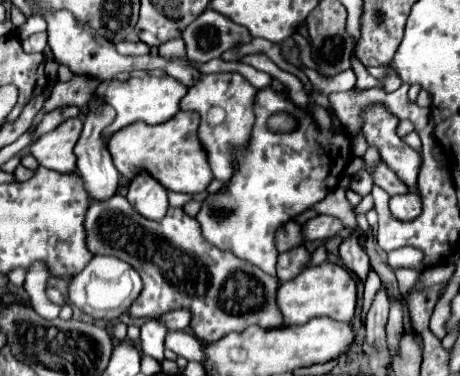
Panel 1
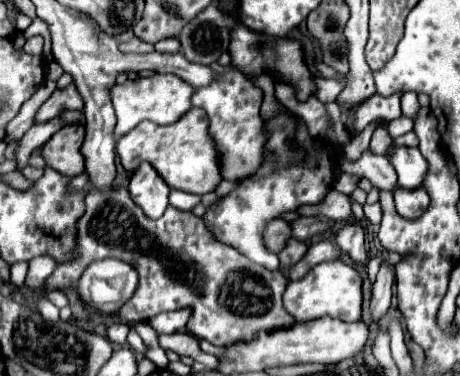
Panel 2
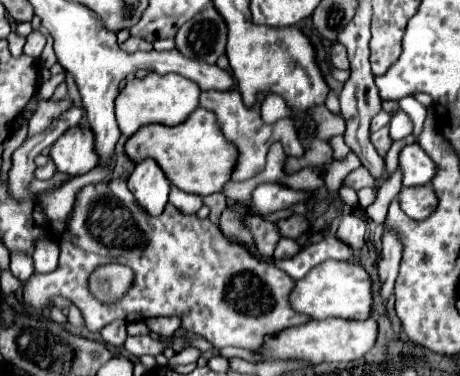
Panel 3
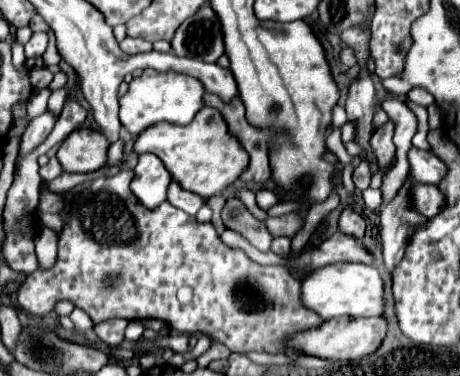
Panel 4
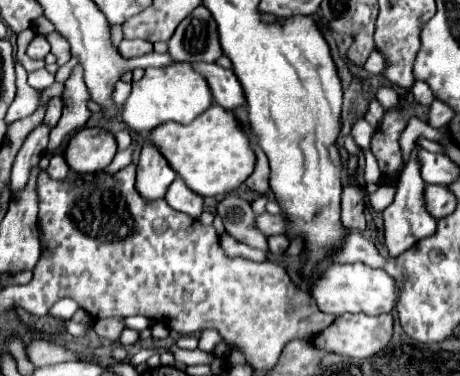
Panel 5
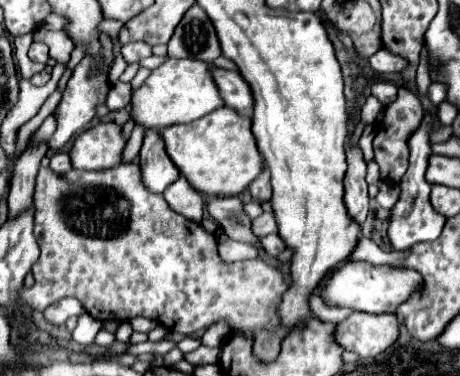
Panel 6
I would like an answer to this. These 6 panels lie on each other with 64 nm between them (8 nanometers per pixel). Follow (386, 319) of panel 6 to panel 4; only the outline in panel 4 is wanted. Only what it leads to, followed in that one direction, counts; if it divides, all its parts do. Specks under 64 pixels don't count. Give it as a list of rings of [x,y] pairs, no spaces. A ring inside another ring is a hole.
[[[340,316],[340,318],[330,318],[316,330],[296,334],[286,346],[306,352],[308,356],[320,356],[320,358],[328,358],[328,360],[360,360],[380,348],[382,340],[386,336],[386,330],[388,330],[388,324],[386,324],[384,316],[376,316],[376,318]]]

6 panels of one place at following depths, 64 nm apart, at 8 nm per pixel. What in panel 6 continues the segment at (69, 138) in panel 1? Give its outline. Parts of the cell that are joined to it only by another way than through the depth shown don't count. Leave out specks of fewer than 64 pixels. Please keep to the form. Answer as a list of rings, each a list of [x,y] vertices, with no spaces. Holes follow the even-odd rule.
[[[100,122],[98,126],[82,132],[72,150],[70,150],[70,156],[72,156],[72,166],[78,168],[78,170],[106,170],[106,168],[114,168],[118,164],[122,164],[122,152],[126,148],[128,140],[124,138],[122,134],[122,126],[116,124],[116,122]]]

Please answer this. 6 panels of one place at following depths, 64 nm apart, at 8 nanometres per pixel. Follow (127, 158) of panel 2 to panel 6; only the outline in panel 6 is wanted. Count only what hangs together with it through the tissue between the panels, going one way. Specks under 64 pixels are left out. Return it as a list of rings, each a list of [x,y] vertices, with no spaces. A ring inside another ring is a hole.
[[[222,106],[196,122],[168,126],[162,130],[162,138],[172,162],[202,194],[238,196],[248,190],[248,184],[264,170],[264,160],[252,136],[250,116],[244,116],[228,106]]]

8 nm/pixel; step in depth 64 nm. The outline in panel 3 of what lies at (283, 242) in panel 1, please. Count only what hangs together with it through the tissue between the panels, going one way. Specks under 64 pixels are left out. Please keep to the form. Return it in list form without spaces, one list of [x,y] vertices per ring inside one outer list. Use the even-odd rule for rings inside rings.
[[[252,216],[252,220],[248,220],[248,228],[252,228],[252,238],[254,238],[254,244],[260,250],[260,254],[262,256],[272,256],[272,252],[276,248],[276,242],[280,240],[280,234],[278,234],[274,222]]]

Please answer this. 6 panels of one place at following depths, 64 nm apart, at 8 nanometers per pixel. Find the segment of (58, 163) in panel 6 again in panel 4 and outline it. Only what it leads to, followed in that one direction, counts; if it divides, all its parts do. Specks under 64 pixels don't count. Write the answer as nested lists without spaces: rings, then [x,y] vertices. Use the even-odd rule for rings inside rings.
[[[52,156],[52,158],[50,158],[50,162],[48,162],[46,166],[42,166],[42,168],[40,168],[40,176],[42,176],[42,180],[46,180],[46,182],[50,182],[50,180],[58,178],[60,174],[62,174],[62,168],[60,168],[60,164],[58,164],[56,156]]]

